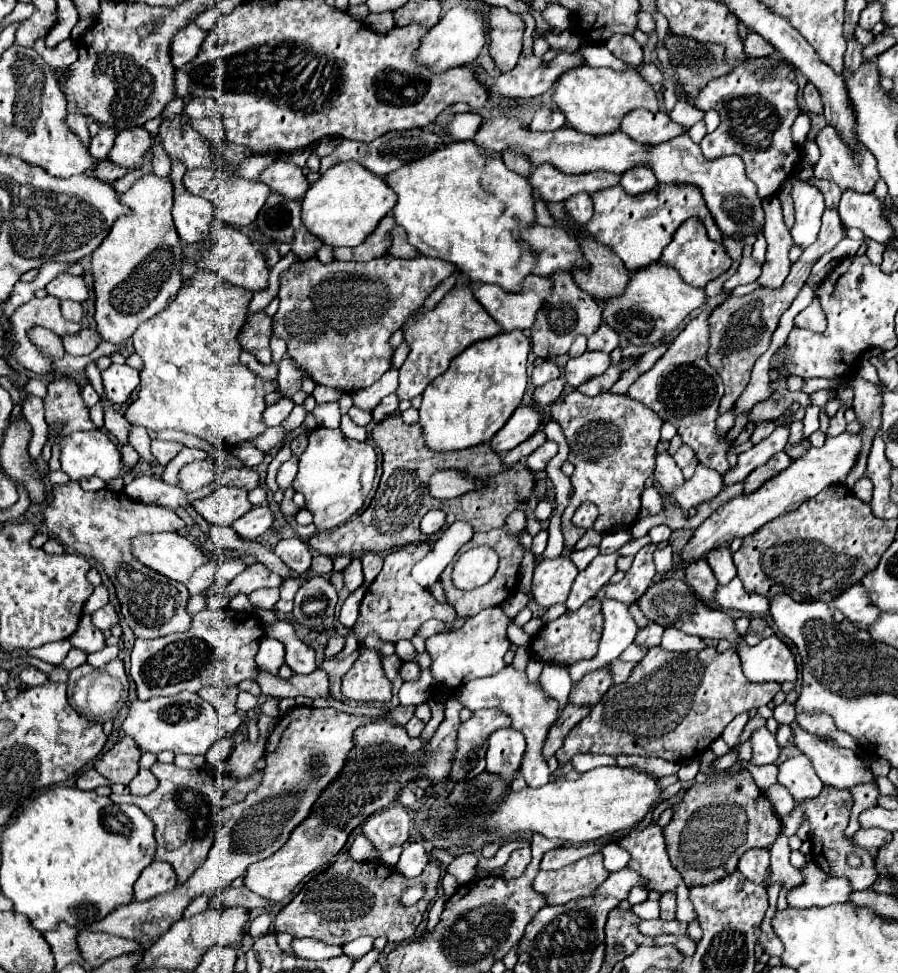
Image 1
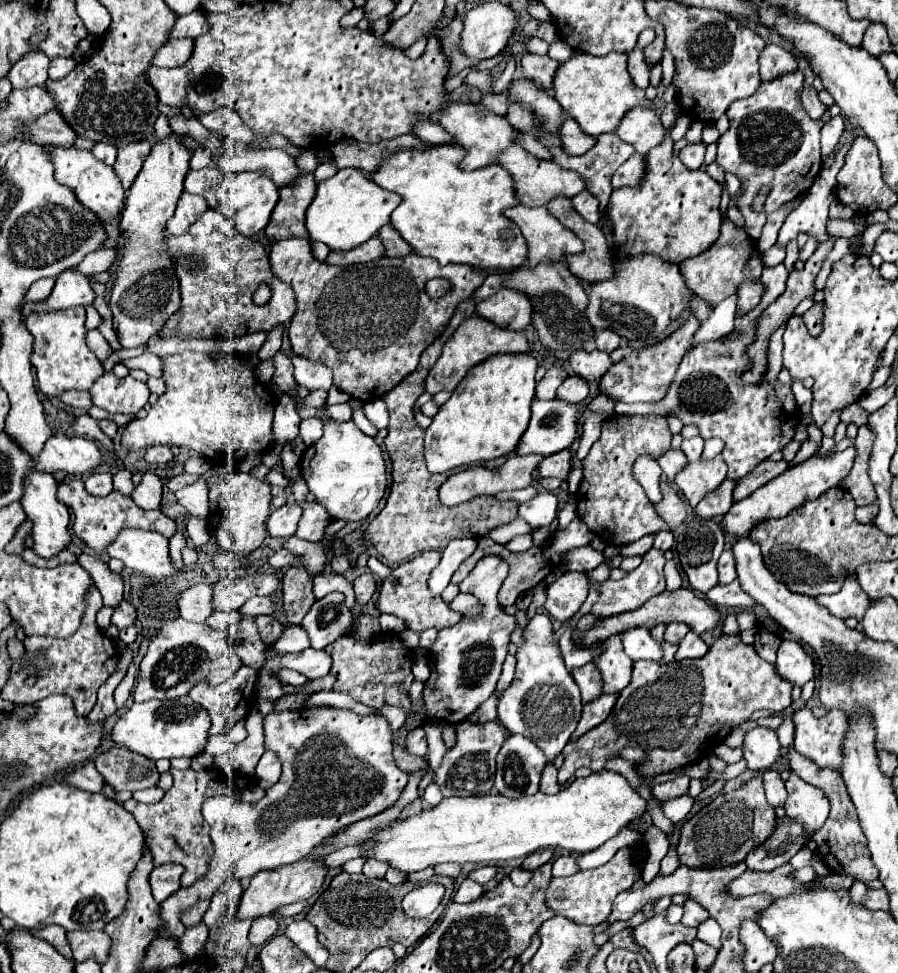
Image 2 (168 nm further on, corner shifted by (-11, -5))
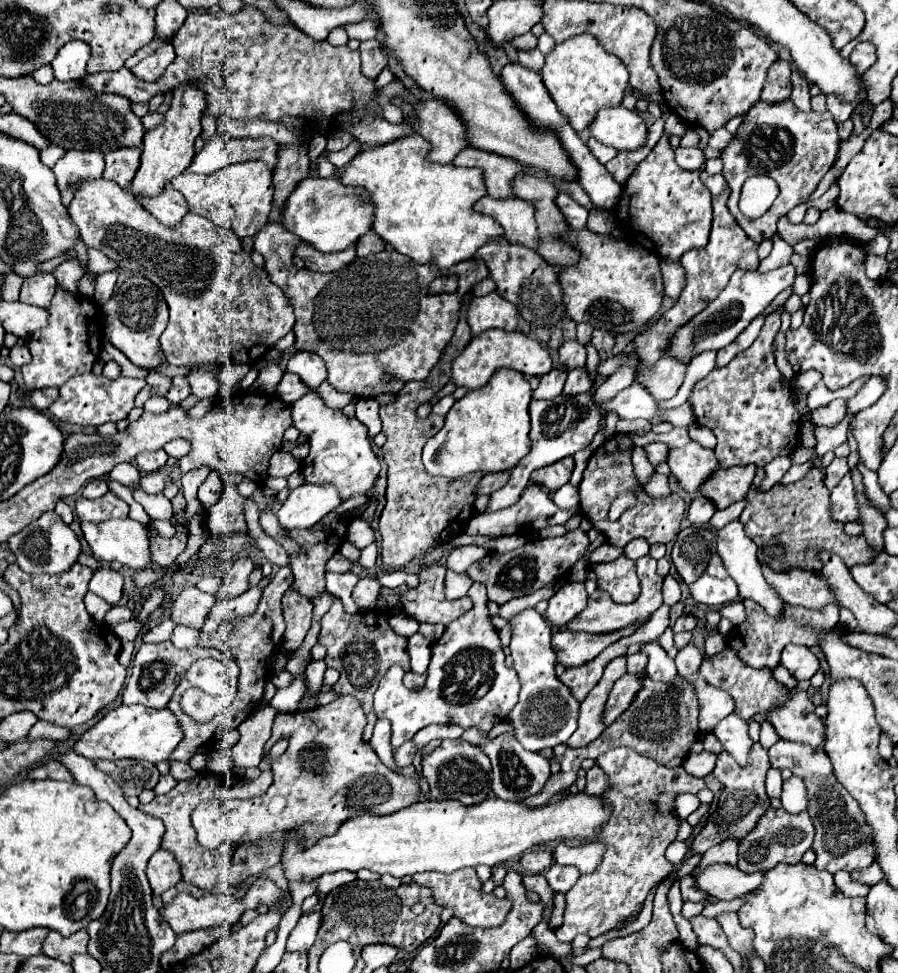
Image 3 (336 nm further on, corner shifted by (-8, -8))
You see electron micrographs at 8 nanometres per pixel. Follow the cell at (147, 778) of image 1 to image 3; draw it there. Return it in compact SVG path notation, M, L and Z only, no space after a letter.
M163 774L153 790L155 790L155 794L167 794L169 790L175 788L175 784L177 784L177 780L171 774Z

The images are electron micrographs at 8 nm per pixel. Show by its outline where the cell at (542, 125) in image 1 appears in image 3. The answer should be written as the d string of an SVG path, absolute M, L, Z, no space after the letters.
M589 138L589 140L587 140L587 146L589 146L589 150L593 152L593 156L595 156L601 164L607 164L607 162L609 162L611 158L615 158L615 154L619 152L619 150L615 150L615 148L609 148L609 146L597 142L595 138Z

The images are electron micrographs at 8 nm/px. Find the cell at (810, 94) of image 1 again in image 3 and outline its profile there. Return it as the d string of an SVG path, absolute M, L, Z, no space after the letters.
M793 72L791 76L791 84L793 84L793 92L791 92L791 102L803 110L803 112L811 112L811 94L809 94L809 82L805 80L805 76L801 72Z

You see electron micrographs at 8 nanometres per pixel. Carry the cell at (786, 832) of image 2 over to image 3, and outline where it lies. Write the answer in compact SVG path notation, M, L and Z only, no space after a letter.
M769 808L753 832L745 836L745 840L739 840L739 862L737 868L751 874L751 872L763 872L769 868L775 868L777 864L799 864L803 854L811 848L813 842L813 822L807 812L789 814L785 808Z

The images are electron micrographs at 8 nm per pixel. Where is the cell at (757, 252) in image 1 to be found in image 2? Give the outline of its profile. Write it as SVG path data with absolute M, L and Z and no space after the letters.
M855 136L846 140L838 151L836 163L830 169L822 169L818 175L818 181L812 185L810 195L802 199L800 207L792 211L786 217L776 241L779 247L785 247L788 242L796 239L804 231L807 235L816 237L818 241L824 241L828 237L826 233L826 219L828 219L828 207L836 199L834 187L836 187L836 173L840 171L842 163Z

